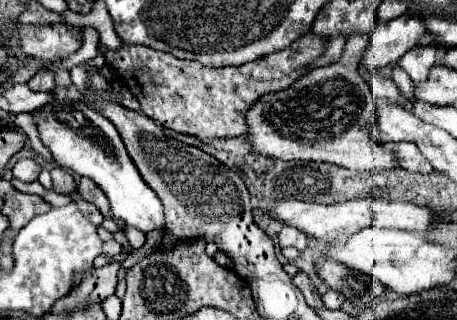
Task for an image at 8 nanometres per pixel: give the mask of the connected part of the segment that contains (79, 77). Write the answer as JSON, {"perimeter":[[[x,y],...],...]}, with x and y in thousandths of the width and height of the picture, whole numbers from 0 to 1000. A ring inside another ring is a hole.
{"perimeter":[[[166,206],[166,213],[158,213],[153,219],[153,231],[158,231],[158,256],[162,256],[162,269],[175,281],[175,288],[188,288],[188,225],[184,225],[184,213],[179,206]]]}

